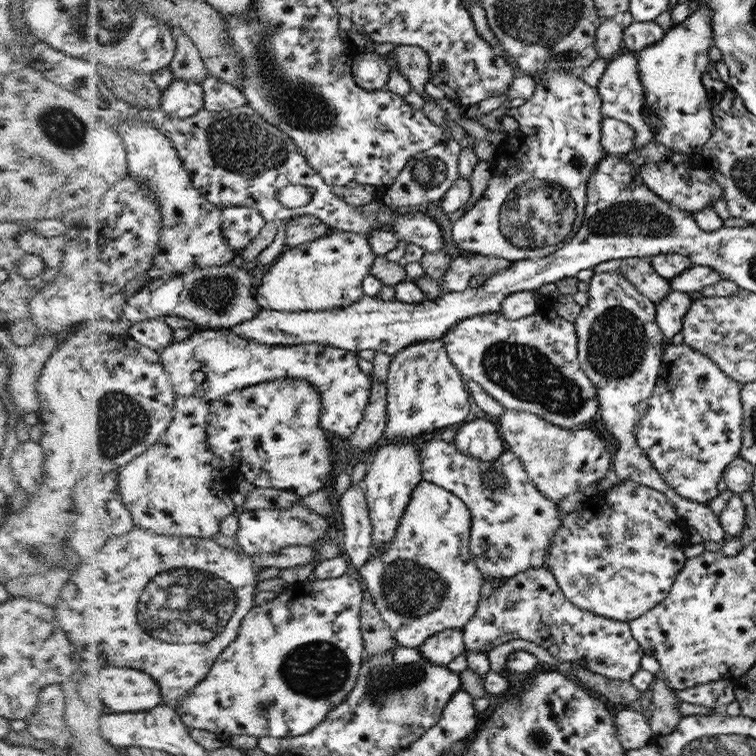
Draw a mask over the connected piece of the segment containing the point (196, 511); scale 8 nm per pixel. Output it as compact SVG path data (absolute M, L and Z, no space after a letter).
M179 397L175 410L175 420L173 421L171 428L168 429L168 432L143 456L136 458L136 461L130 462L127 466L120 468L118 473L121 486L121 497L123 498L124 504L132 511L138 527L143 529L146 528L146 530L162 535L214 538L214 536L220 532L224 518L228 518L230 514L236 514L238 506L236 506L236 502L234 502L234 494L236 494L236 492L240 492L240 490L238 490L236 471L234 467L224 461L222 457L216 455L216 453L209 447L209 419L211 408L212 401L206 398Z

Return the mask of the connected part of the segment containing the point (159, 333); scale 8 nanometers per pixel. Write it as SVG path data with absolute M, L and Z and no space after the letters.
M149 319L131 327L132 338L154 350L163 351L175 343L175 330L164 319Z

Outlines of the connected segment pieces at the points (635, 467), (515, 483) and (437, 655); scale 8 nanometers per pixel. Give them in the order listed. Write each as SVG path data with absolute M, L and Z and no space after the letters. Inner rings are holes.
M621 272L594 273L587 292L588 304L581 308L578 319L574 321L578 334L577 359L596 387L602 426L618 442L618 453L614 454L616 466L612 466L612 470L621 480L632 480L654 487L668 495L679 517L696 529L704 541L724 544L729 537L716 512L710 509L709 504L681 497L650 464L647 454L644 454L645 450L637 443L637 424L647 414L649 400L660 374L664 350L670 344L658 324L658 307L630 280L624 278Z
M432 435L421 449L420 466L424 481L446 487L452 491L452 494L463 499L472 511L471 553L476 557L477 565L480 566L480 570L484 571L484 574L506 580L508 577L512 578L516 574L527 572L531 568L540 568L545 564L551 538L558 532L563 521L558 512L558 504L552 502L550 498L545 498L535 487L535 483L524 470L523 463L515 451L508 449L496 459L496 462L484 463L464 454L454 442L448 442ZM488 469L495 469L504 476L504 486L490 489L485 485L483 476Z
M450 628L428 637L417 649L432 665L447 667L465 653L466 643L463 641L462 629Z

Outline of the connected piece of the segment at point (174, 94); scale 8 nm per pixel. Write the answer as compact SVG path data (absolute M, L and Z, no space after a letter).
M176 80L164 94L162 110L171 117L188 118L205 108L205 88L202 83Z

